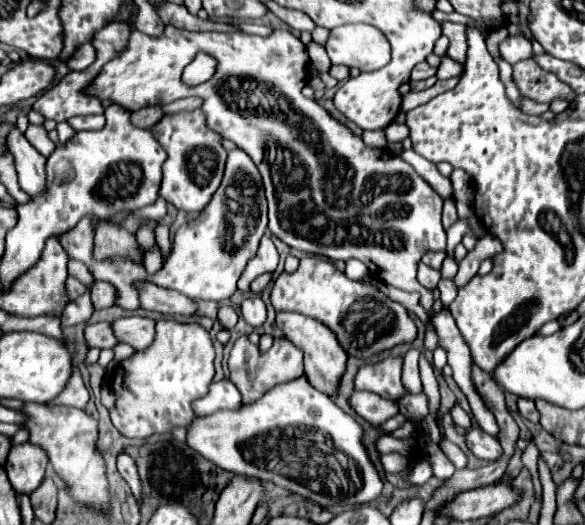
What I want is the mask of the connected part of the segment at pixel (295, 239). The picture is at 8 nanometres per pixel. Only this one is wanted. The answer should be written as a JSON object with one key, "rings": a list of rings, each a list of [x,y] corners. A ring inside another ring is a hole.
{"rings":[[[166,26],[164,34],[160,38],[150,38],[138,30],[130,34],[130,42],[126,50],[108,62],[102,72],[94,80],[94,92],[100,100],[110,98],[116,104],[124,106],[130,112],[136,112],[146,106],[154,104],[170,104],[180,98],[188,96],[200,96],[202,110],[208,122],[208,128],[222,134],[222,138],[232,140],[238,148],[242,148],[258,166],[266,198],[268,198],[268,214],[270,214],[270,226],[268,230],[280,238],[290,248],[296,248],[300,252],[320,254],[330,260],[362,260],[370,276],[382,282],[388,282],[400,290],[406,292],[418,292],[420,304],[426,310],[430,318],[430,328],[438,334],[440,346],[448,354],[448,364],[454,370],[454,380],[462,388],[462,392],[468,396],[470,408],[474,412],[474,418],[478,426],[496,436],[498,426],[476,394],[472,380],[470,380],[470,364],[472,356],[468,350],[468,344],[464,342],[456,320],[448,312],[434,314],[432,304],[434,296],[430,290],[424,290],[424,286],[416,280],[416,264],[428,250],[446,250],[446,232],[442,228],[442,206],[444,200],[432,190],[428,182],[424,182],[416,170],[404,162],[400,156],[394,156],[392,152],[386,152],[384,148],[370,148],[364,144],[360,136],[356,136],[350,128],[346,128],[342,122],[332,118],[318,102],[304,98],[302,88],[308,82],[308,52],[300,38],[296,38],[288,30],[274,30],[268,38],[250,36],[244,32],[188,32],[180,30],[176,26]],[[204,52],[216,60],[216,72],[210,80],[202,82],[200,86],[188,86],[182,82],[182,70],[192,62],[192,58]]]}

